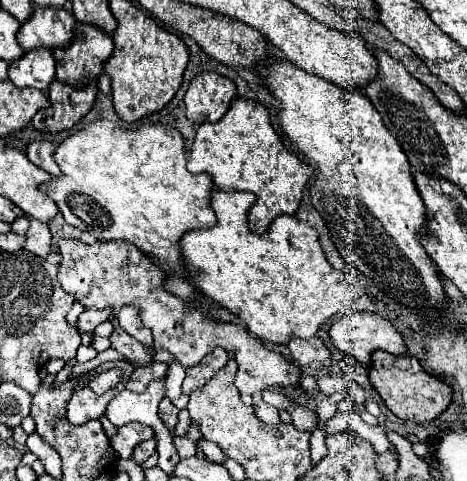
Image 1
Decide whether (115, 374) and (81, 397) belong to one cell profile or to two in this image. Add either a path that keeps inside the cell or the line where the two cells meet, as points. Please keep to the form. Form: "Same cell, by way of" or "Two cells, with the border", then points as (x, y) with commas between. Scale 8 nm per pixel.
Two cells, with the border (89, 380), (91, 389), (97, 396), (106, 394), (106, 392), (109, 392), (114, 386), (117, 386), (124, 380)

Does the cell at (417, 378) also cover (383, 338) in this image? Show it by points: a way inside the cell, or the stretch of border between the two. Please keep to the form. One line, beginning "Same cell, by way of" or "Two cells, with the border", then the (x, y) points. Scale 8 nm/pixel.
Two cells, with the border (368, 366), (371, 364), (371, 355), (376, 350), (385, 350), (386, 352), (393, 354), (394, 356), (403, 356), (407, 353)

